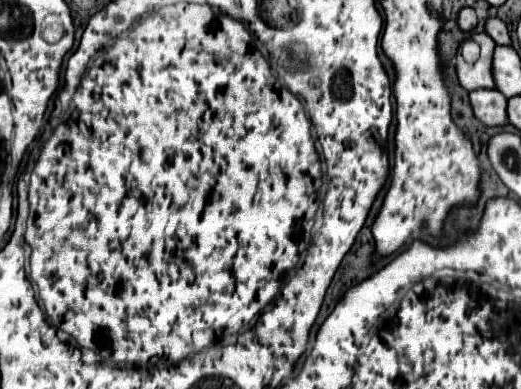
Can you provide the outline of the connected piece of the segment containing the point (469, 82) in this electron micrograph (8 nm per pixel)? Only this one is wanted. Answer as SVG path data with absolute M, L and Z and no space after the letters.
M475 32L471 34L471 40L475 40L481 46L481 56L475 64L465 64L465 60L457 52L455 68L457 68L459 84L469 92L477 88L495 88L491 76L491 58L493 58L495 42L487 34L475 34Z

